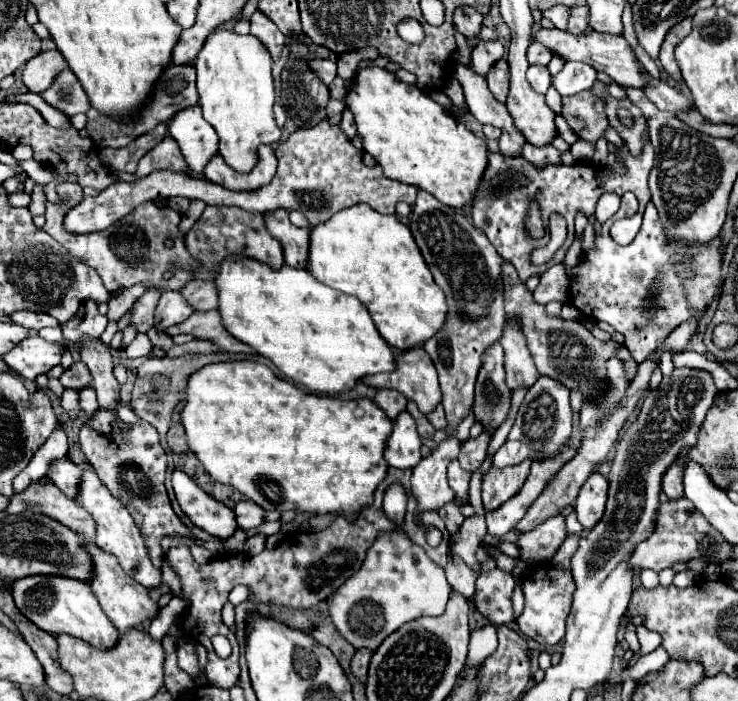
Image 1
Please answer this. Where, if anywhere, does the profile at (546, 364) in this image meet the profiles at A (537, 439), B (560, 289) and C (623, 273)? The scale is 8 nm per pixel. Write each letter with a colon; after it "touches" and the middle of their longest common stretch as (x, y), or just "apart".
A: touches (557, 381)
B: touches (536, 301)
C: touches (630, 353)

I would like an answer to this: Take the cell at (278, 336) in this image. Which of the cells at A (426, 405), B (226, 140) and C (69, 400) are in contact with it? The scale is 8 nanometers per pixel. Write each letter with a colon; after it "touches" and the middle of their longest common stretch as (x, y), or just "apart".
A: touches (383, 371)
B: apart
C: apart

